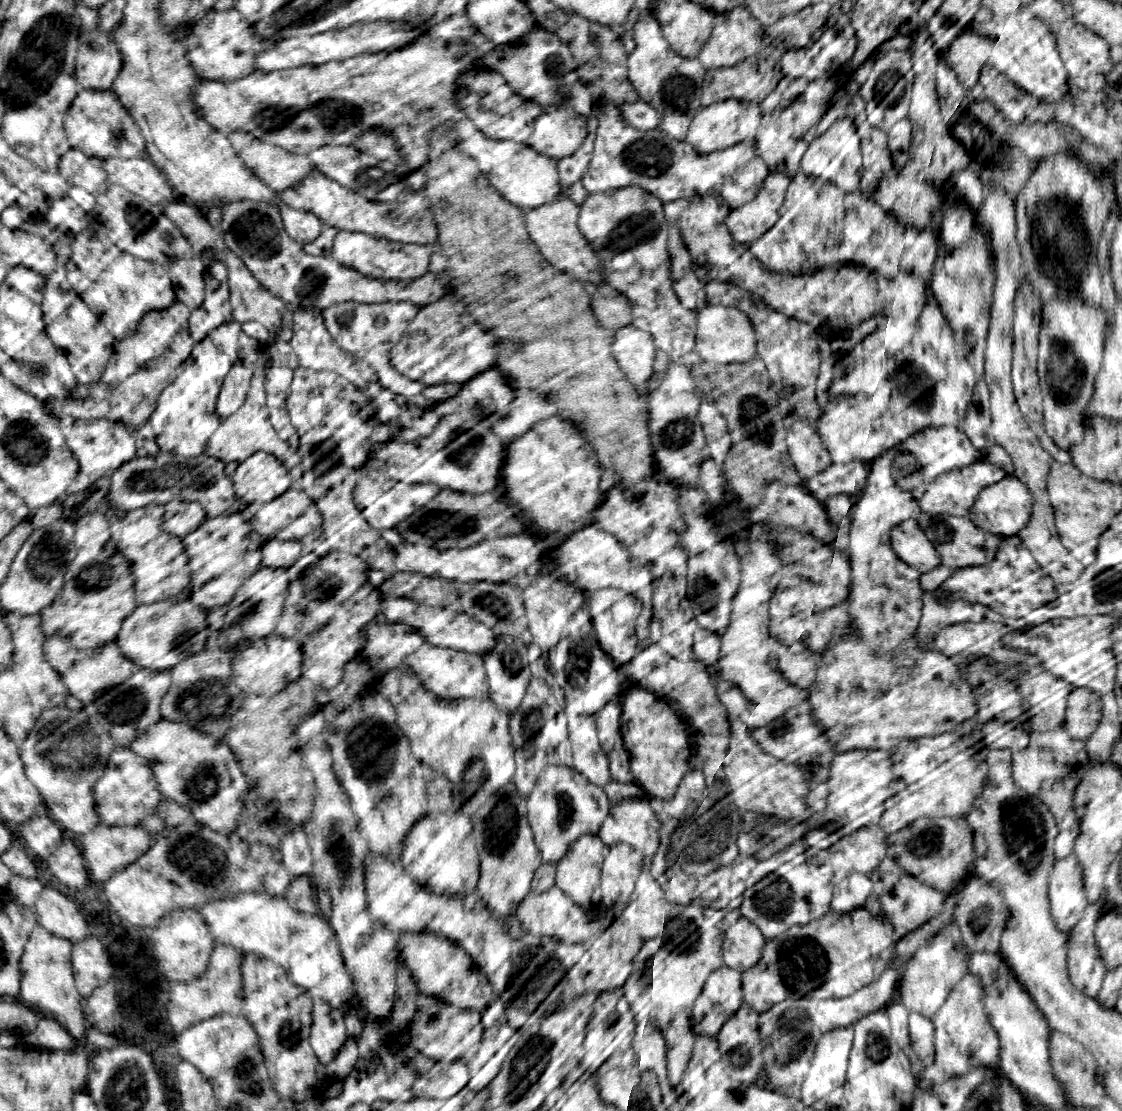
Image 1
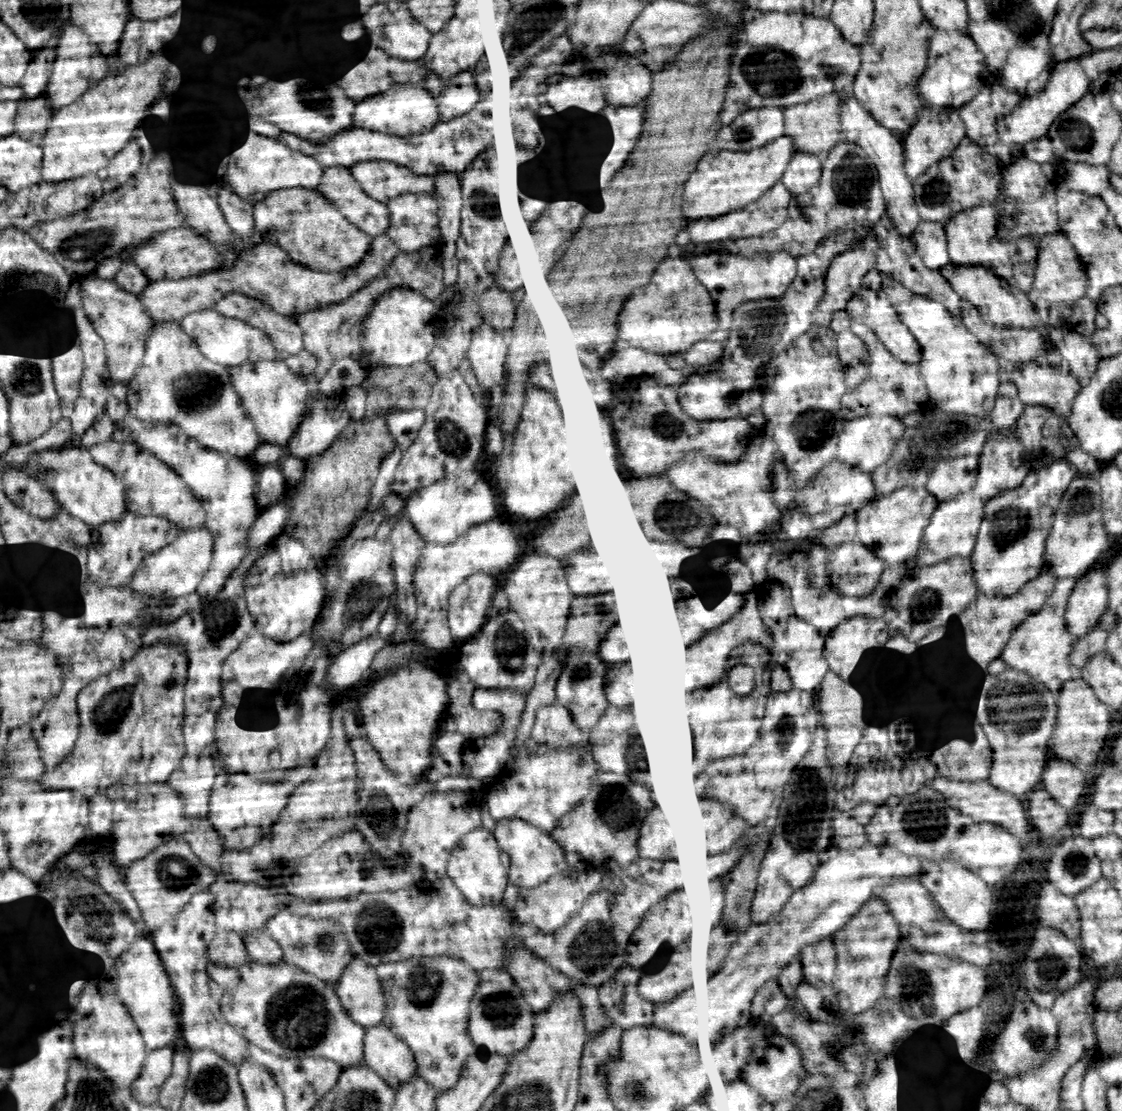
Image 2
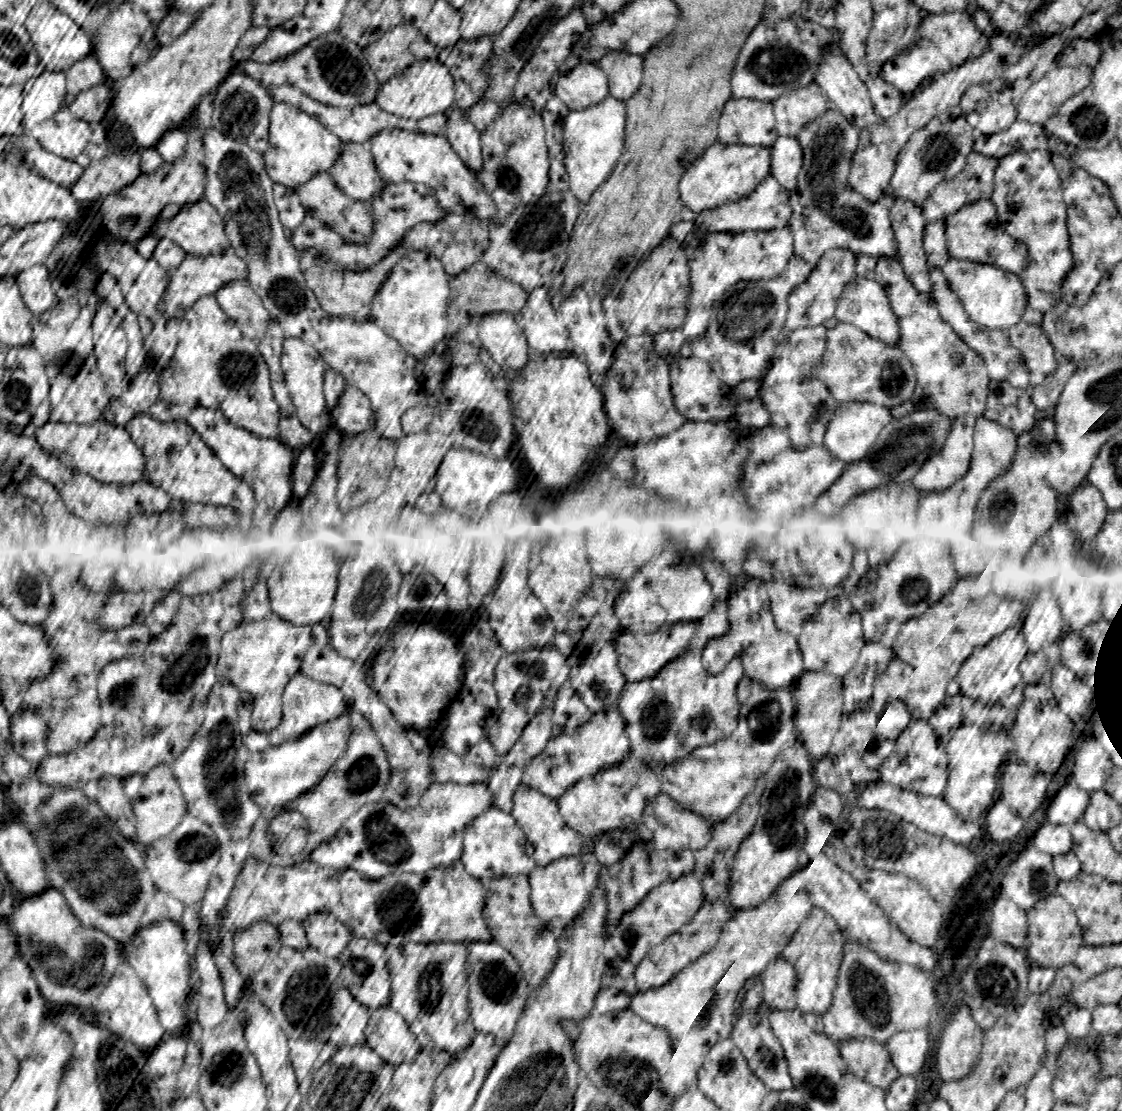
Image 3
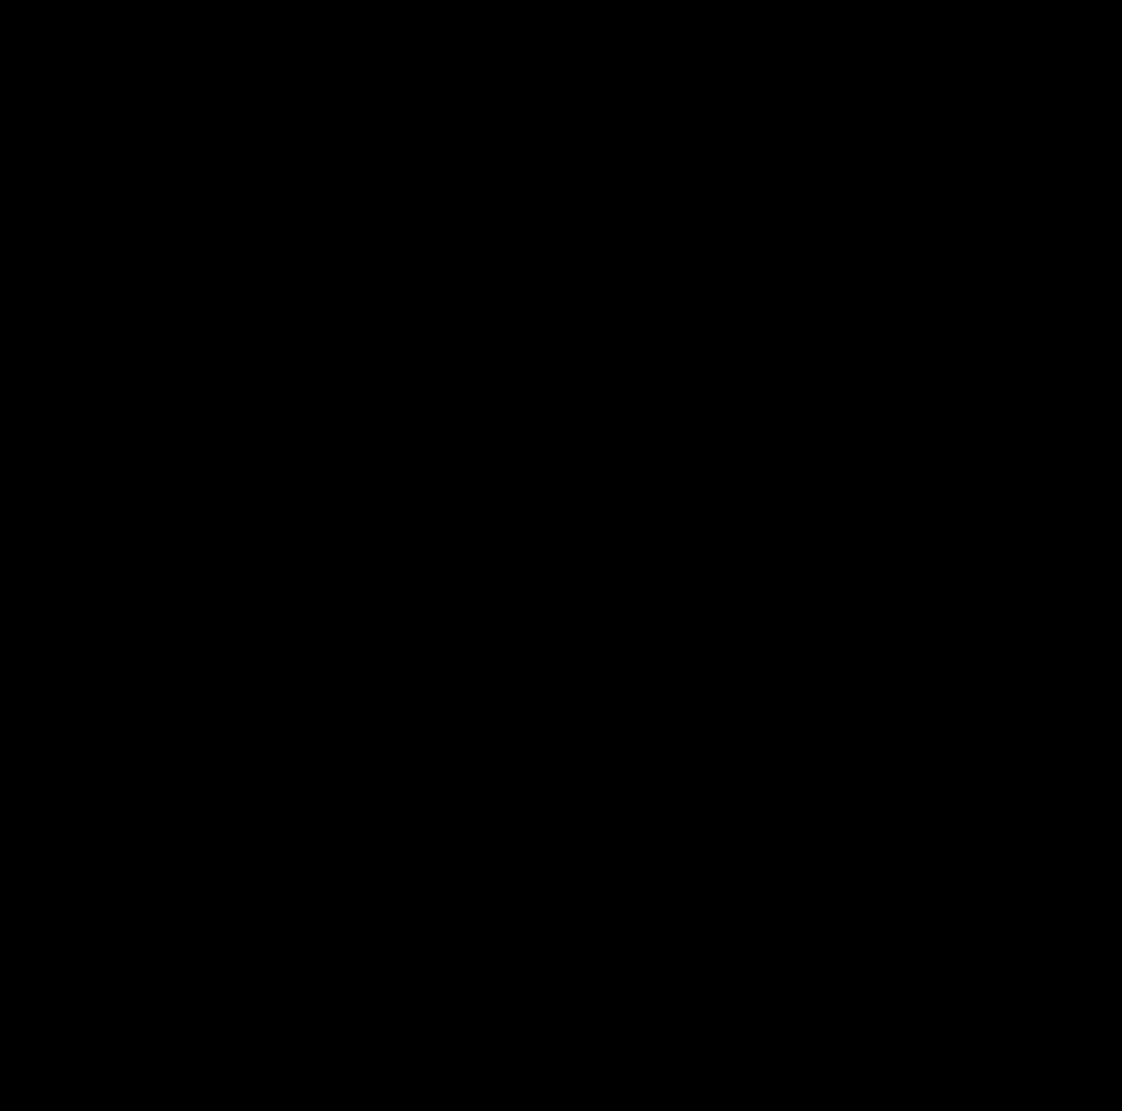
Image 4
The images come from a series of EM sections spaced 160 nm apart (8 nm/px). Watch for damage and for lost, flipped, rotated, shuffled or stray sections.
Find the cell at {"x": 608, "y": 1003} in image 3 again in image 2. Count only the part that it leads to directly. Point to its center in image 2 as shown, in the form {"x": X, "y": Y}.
{"x": 623, "y": 1007}

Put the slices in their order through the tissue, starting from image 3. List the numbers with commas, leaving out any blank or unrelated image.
3, 2, 1

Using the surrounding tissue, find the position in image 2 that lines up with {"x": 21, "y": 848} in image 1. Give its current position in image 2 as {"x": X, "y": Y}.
{"x": 1095, "y": 807}

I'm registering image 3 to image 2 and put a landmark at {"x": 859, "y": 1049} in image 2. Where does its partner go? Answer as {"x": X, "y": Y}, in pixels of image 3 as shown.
{"x": 824, "y": 1066}

